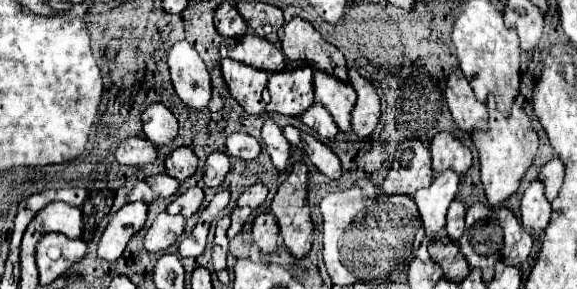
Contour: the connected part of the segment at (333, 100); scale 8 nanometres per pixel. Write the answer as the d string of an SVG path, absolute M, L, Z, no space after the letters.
M314 70L314 100L330 110L340 130L350 130L350 112L356 102L356 90L350 82L340 82L338 78Z

